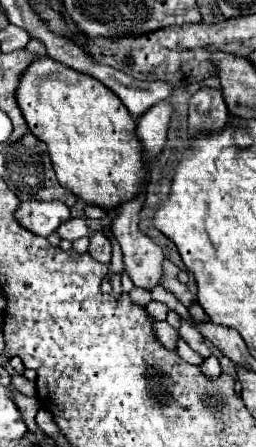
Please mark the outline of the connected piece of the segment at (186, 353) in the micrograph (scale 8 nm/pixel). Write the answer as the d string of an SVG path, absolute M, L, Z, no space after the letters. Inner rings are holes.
M182 339L178 341L178 347L176 347L176 349L178 349L178 353L180 353L180 357L182 357L184 361L194 363L194 365L202 365L202 361L204 361L204 359L202 359L200 355L196 355L196 353L194 353L194 349L190 349Z

